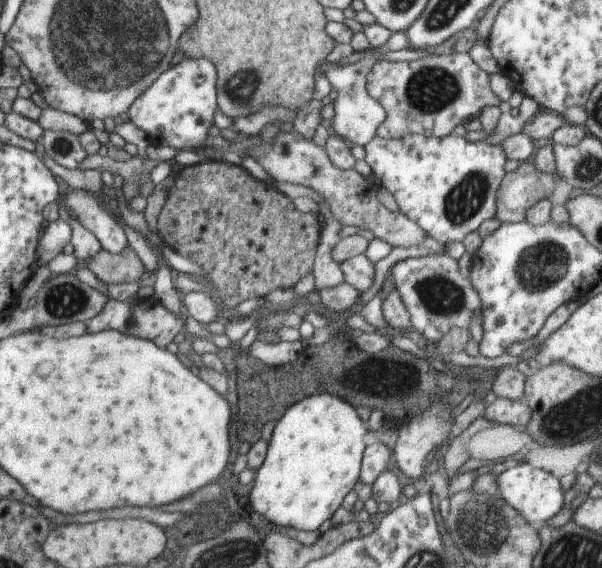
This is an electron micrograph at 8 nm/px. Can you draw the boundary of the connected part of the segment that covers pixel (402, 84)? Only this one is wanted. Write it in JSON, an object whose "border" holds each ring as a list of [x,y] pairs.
{"border":[[[461,52],[430,55],[416,61],[390,62],[379,60],[366,77],[369,95],[376,99],[386,111],[386,118],[379,126],[376,135],[380,138],[400,138],[404,135],[419,134],[425,137],[442,138],[453,133],[453,129],[467,120],[477,117],[484,107],[498,106],[501,100],[491,91],[490,75],[484,72],[471,58]]]}

